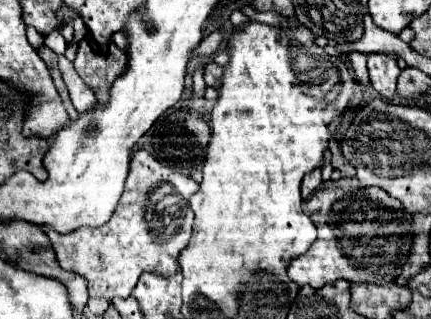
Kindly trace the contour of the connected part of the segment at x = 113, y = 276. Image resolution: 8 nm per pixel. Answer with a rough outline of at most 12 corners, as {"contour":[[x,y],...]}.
{"contour":[[147,150],[129,164],[107,224],[59,234],[59,266],[91,298],[171,276],[197,190]]}

